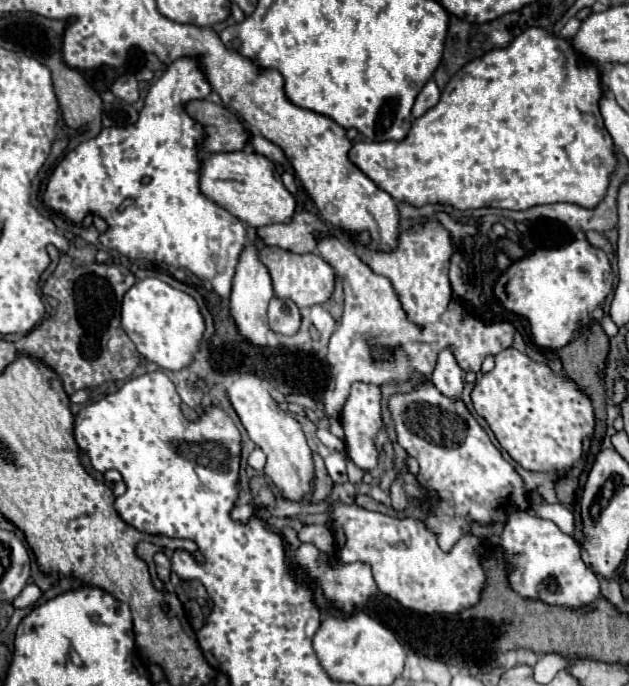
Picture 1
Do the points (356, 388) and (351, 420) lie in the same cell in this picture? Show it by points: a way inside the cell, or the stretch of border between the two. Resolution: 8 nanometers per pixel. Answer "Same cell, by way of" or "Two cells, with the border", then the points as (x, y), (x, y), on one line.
Same cell, by way of (352, 404)

